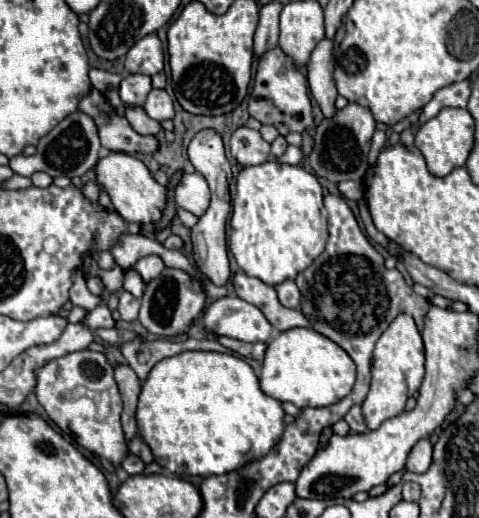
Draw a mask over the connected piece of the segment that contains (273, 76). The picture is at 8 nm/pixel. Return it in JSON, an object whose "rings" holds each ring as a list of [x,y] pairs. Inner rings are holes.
{"rings":[[[279,46],[267,50],[259,58],[257,76],[253,82],[251,96],[249,96],[247,112],[249,112],[249,116],[259,120],[261,124],[275,126],[281,136],[287,136],[289,132],[303,132],[313,126],[307,78],[305,78],[305,74],[299,72],[293,58],[287,56]]]}

